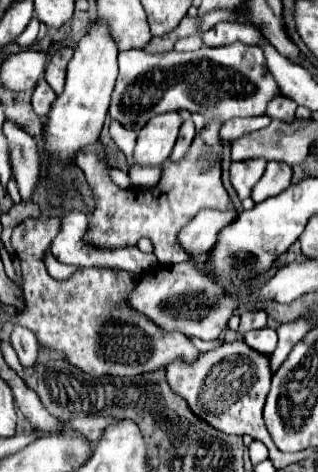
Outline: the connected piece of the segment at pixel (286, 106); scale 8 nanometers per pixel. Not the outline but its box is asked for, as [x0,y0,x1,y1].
[267,94,297,122]

